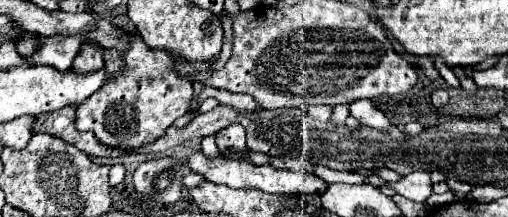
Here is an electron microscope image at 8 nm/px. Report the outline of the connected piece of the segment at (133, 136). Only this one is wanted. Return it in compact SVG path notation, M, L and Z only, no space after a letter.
M132 37L130 51L124 55L124 59L116 51L102 49L104 63L110 73L110 83L106 83L96 95L88 97L84 103L76 107L76 129L80 131L92 131L100 143L108 147L120 147L120 149L132 149L140 147L140 143L158 139L158 135L164 135L164 131L174 123L178 117L182 117L188 111L190 99L192 99L192 83L188 79L180 79L174 71L174 61L166 51L154 51L144 45L140 37Z

